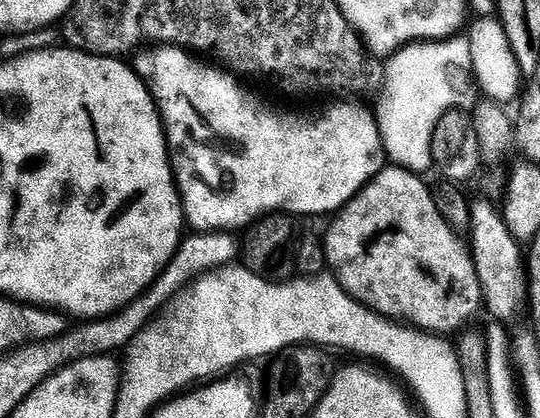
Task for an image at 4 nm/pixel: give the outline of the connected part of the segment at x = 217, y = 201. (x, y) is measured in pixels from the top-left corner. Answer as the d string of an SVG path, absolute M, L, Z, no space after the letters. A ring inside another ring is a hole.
M154 47L149 51L139 52L134 59L133 68L150 88L150 93L158 105L158 111L162 114L175 181L192 181L192 163L196 161L196 143L200 143L198 139L204 137L202 133L206 133L204 129L200 129L198 131L200 135L196 137L196 131L192 133L192 129L206 125L206 121L220 135L236 137L238 149L242 147L242 161L238 161L242 163L242 171L232 173L228 177L228 179L234 179L234 183L220 181L214 185L204 185L206 181L196 181L196 185L190 185L190 199L182 197L182 212L191 230L232 231L240 225L248 224L249 226L251 222L263 215L274 215L279 211L286 215L337 214L338 210L347 205L367 181L376 176L387 164L388 158L385 149L382 148L382 136L378 130L378 118L373 112L368 113L361 109L358 106L361 104L334 103L327 113L322 113L319 117L297 117L294 113L277 113L276 110L269 109L264 102L257 101L252 94L242 93L241 87L238 86L241 84L231 74L205 60L195 59L187 50L177 47ZM186 137L192 147L190 149L192 155L184 155Z

